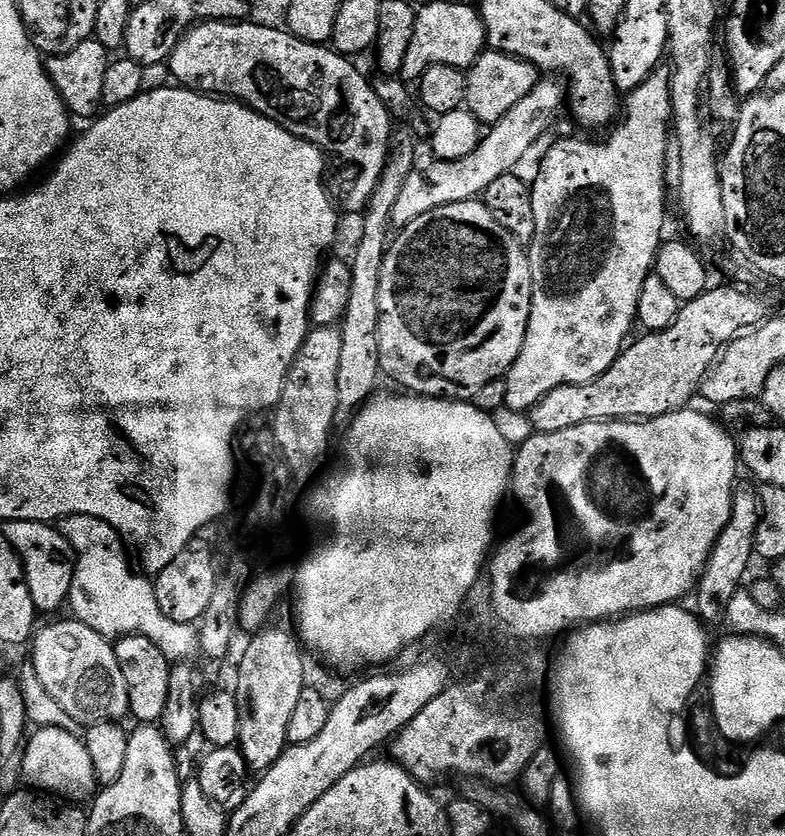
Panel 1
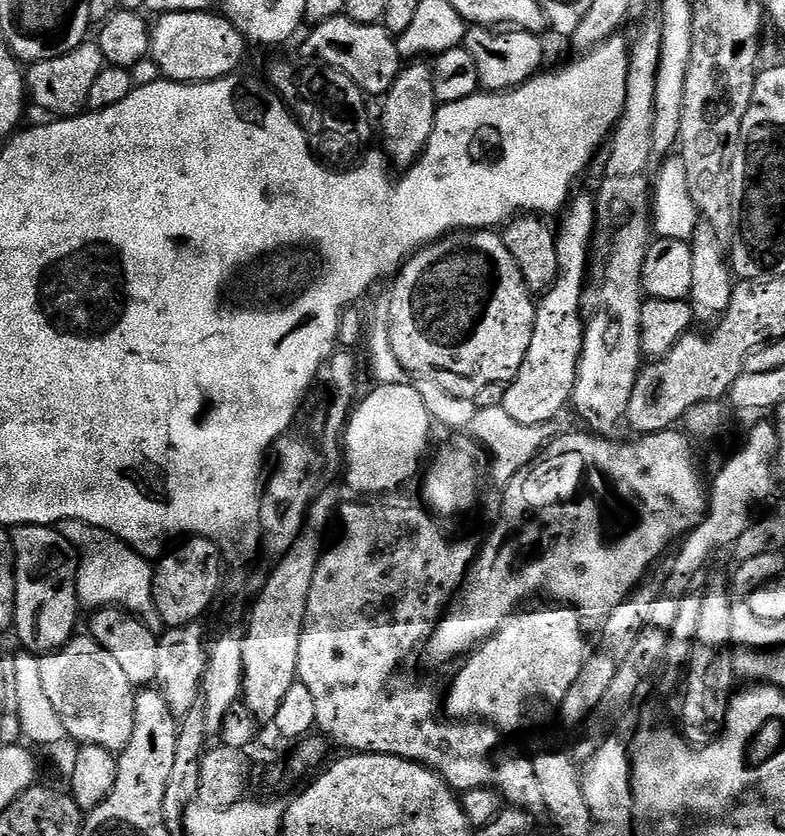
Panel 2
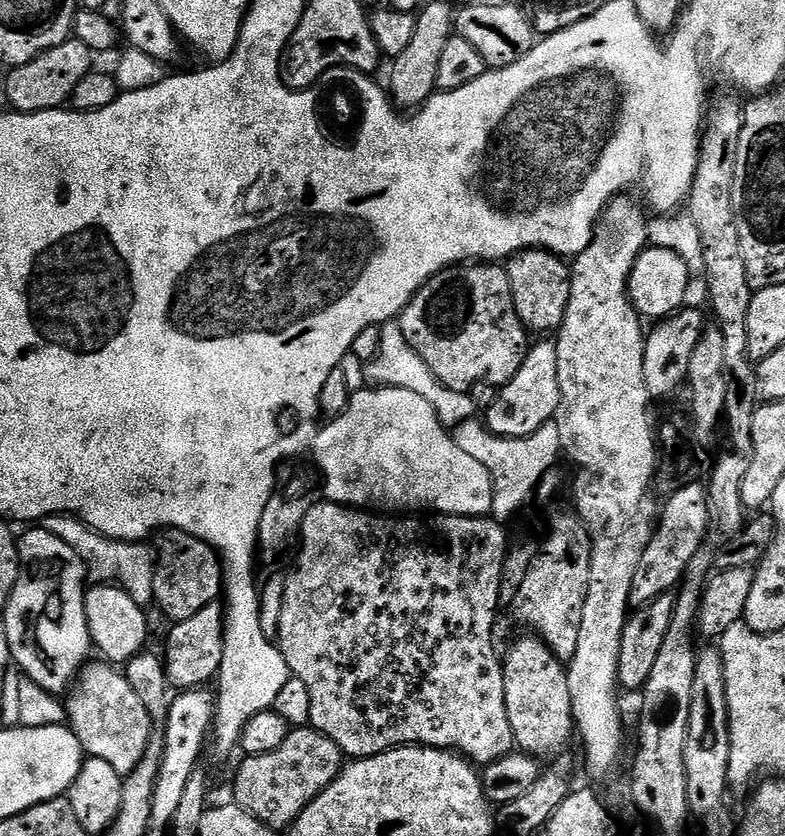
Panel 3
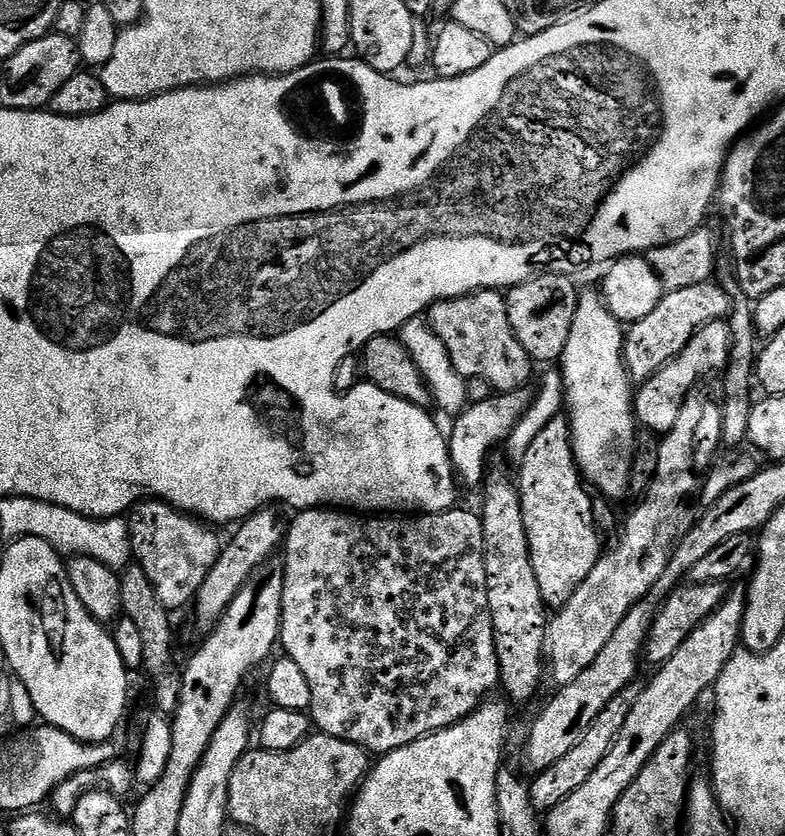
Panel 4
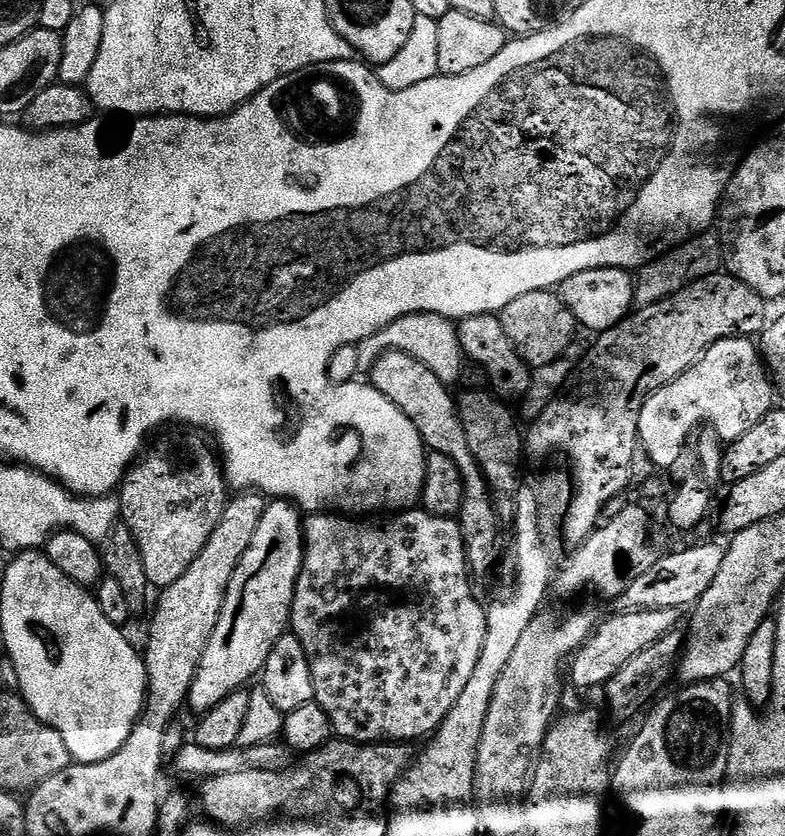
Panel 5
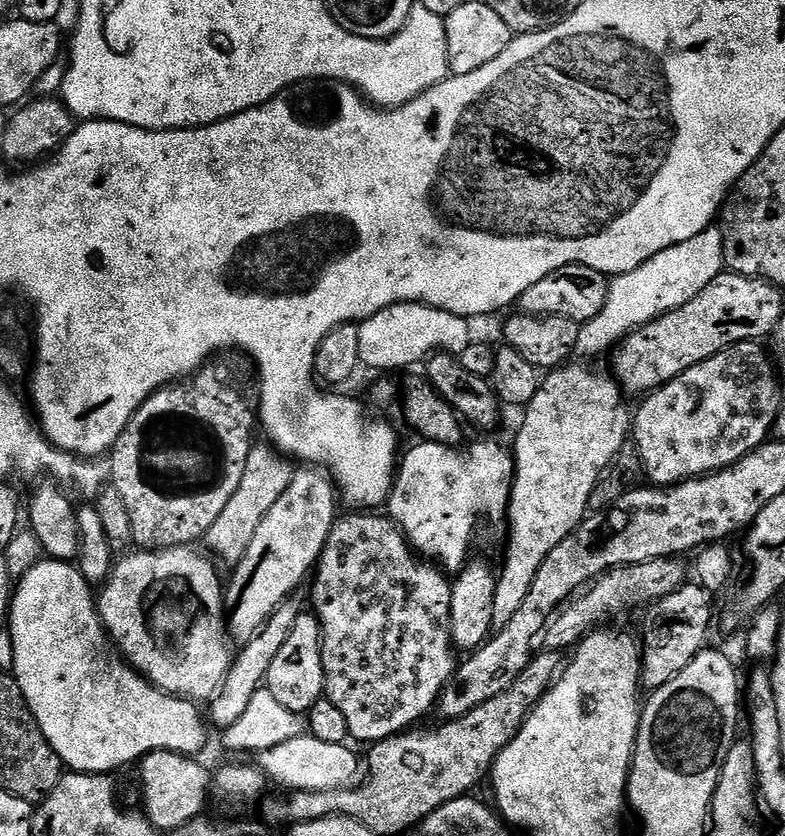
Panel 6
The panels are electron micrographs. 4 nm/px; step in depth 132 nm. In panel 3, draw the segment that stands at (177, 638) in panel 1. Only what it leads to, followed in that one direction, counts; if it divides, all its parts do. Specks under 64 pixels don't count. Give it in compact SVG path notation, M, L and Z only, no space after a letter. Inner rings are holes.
M48 516L42 522L42 527L50 534L62 538L80 556L87 575L93 576L93 581L107 582L116 587L126 590L134 602L142 606L153 603L154 574L156 573L156 557L153 549L144 542L133 542L131 540L112 540L109 536L103 536L95 532L74 516Z

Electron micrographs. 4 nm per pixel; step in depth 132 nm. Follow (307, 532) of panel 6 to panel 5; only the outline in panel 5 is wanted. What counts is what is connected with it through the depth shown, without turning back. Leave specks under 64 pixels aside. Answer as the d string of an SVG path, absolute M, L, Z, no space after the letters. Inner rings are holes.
M273 499L269 503L266 514L262 514L262 522L258 522L258 530L242 554L242 562L238 570L234 570L234 578L230 578L230 590L226 590L226 602L222 606L222 614L218 618L218 626L214 626L214 634L210 634L210 642L206 646L206 654L202 654L202 662L196 665L194 682L188 688L189 709L207 714L213 712L230 694L241 691L252 679L259 677L264 670L266 658L270 658L270 650L274 650L274 642L282 638L290 628L292 619L292 603L296 579L304 565L304 520L295 504L286 500Z

